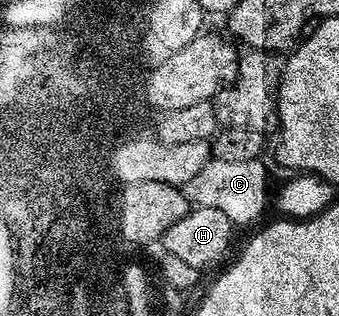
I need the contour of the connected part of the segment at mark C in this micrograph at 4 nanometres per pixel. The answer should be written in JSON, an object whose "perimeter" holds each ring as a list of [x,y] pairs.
{"perimeter":[[[209,158],[204,163],[203,170],[199,170],[199,174],[190,175],[183,188],[190,205],[223,210],[234,226],[249,224],[264,214],[265,203],[268,200],[270,203],[271,194],[269,198],[269,172],[261,160],[227,162]]]}

